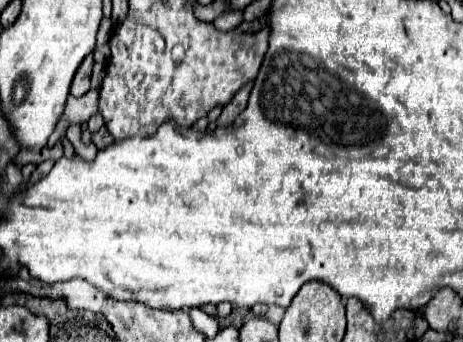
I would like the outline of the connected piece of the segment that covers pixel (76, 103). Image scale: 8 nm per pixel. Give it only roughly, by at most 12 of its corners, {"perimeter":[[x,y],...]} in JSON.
{"perimeter":[[97,90],[67,98],[47,146],[53,148],[71,124],[81,124],[97,112]]}

